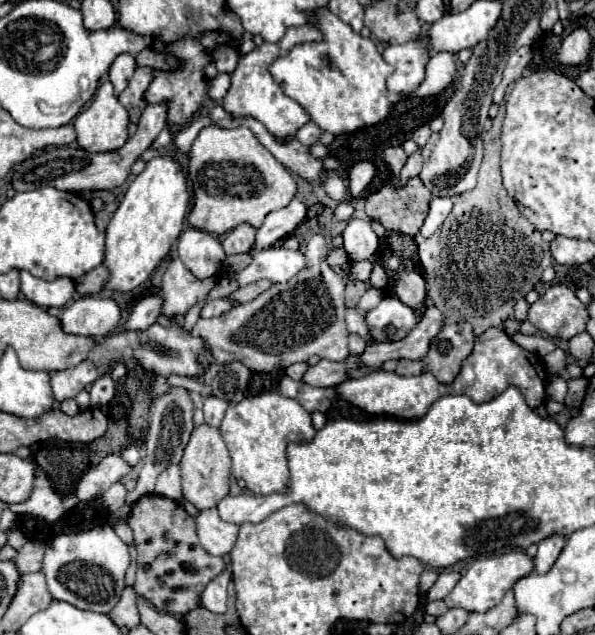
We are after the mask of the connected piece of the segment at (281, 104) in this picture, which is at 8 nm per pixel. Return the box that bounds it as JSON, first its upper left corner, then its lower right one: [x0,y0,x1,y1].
[223,25,319,139]

